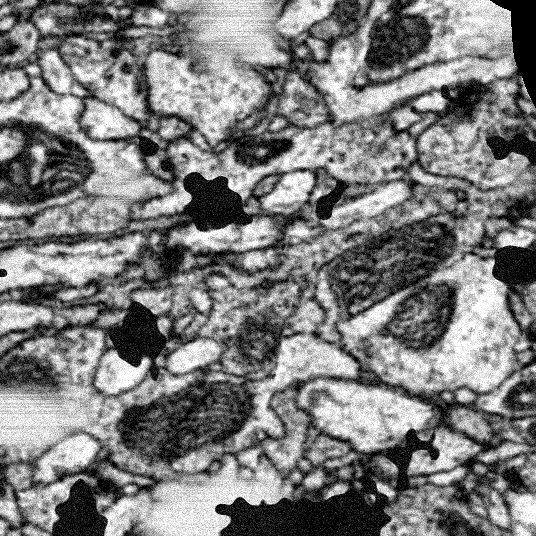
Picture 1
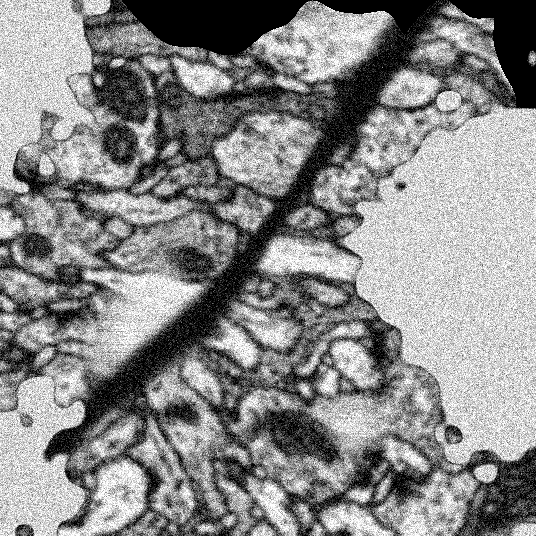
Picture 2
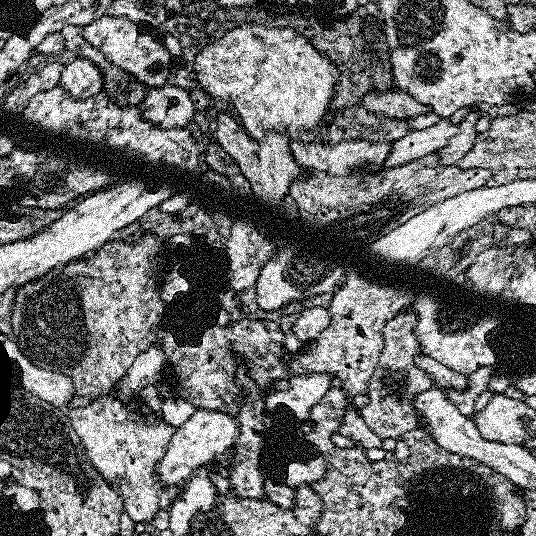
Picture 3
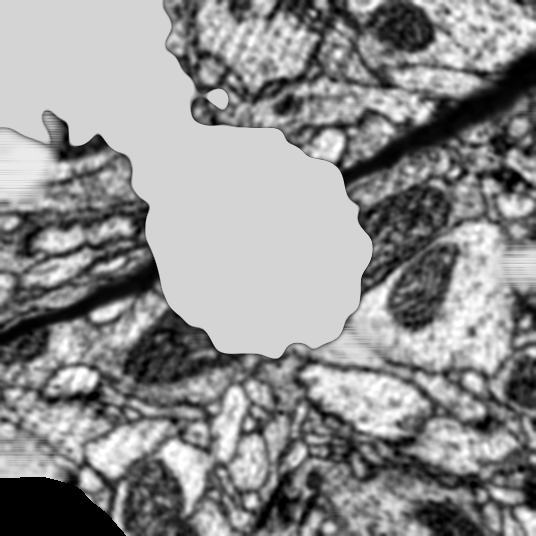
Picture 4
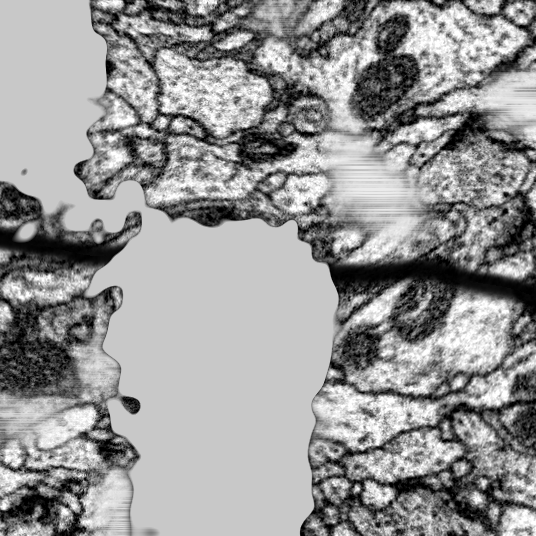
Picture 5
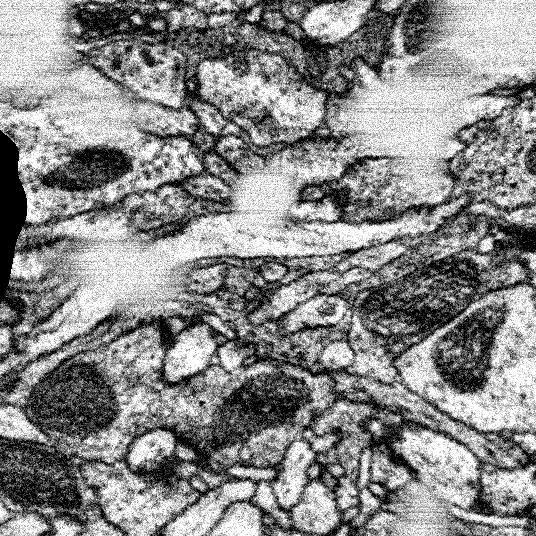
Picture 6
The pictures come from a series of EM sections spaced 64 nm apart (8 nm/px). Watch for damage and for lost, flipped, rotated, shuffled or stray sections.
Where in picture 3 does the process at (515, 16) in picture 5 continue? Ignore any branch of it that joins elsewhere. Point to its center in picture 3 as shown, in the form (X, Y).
(523, 19)

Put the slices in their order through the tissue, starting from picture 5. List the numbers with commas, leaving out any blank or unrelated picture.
5, 1, 4, 6, 2, 3

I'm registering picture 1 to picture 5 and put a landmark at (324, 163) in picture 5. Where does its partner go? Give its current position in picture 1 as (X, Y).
(315, 159)

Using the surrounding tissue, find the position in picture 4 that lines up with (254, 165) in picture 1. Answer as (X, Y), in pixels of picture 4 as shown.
(288, 117)

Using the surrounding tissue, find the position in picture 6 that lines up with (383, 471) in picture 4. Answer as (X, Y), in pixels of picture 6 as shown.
(451, 531)

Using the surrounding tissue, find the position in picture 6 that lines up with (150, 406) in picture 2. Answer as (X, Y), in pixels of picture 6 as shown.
(394, 387)

